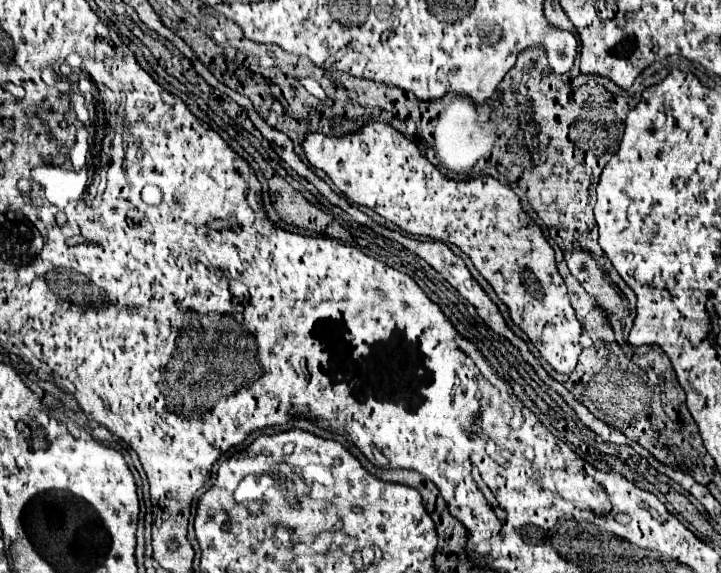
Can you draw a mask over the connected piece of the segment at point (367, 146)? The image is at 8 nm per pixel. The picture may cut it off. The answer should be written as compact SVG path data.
M368 122L358 132L350 132L344 136L326 136L320 132L312 132L300 140L300 146L308 162L324 170L348 200L376 210L382 218L394 222L406 234L426 236L458 246L474 262L476 270L488 280L496 296L508 306L512 322L530 338L530 342L538 348L540 356L558 374L570 374L576 370L578 356L582 352L582 328L576 320L574 308L570 306L566 284L558 274L554 250L536 224L528 226L520 222L522 204L508 186L500 184L492 176L480 176L462 182L446 178L436 166L430 164L424 154L418 152L418 146L412 140L408 140L386 122Z

